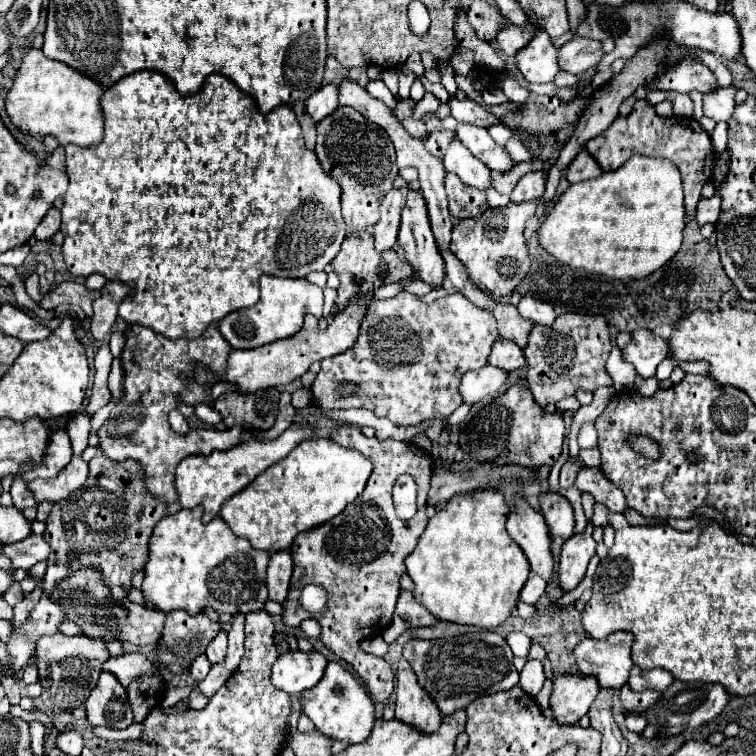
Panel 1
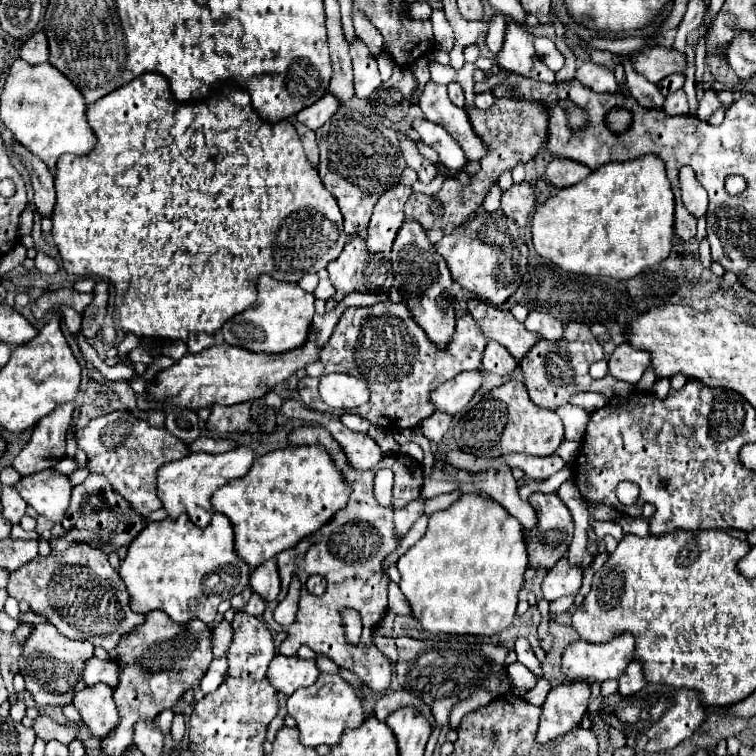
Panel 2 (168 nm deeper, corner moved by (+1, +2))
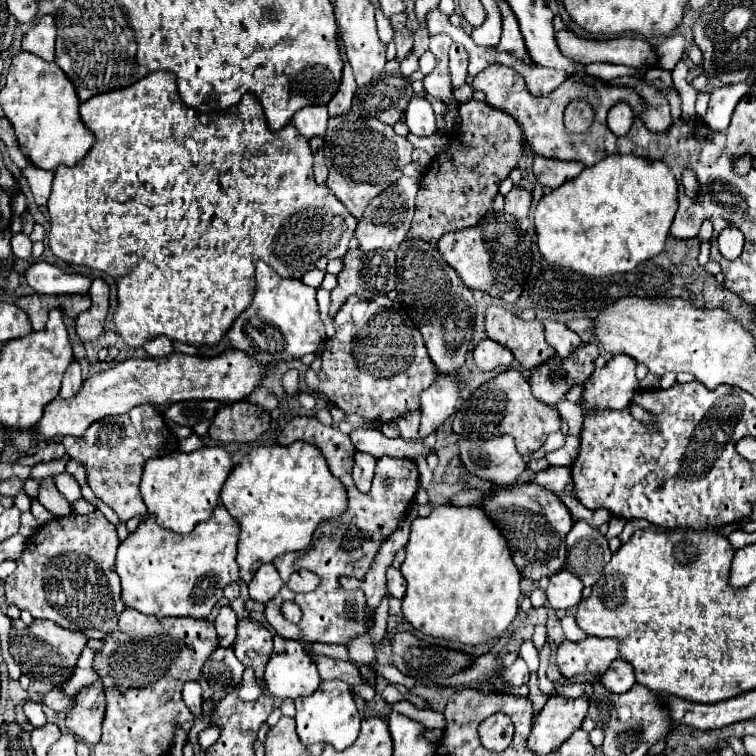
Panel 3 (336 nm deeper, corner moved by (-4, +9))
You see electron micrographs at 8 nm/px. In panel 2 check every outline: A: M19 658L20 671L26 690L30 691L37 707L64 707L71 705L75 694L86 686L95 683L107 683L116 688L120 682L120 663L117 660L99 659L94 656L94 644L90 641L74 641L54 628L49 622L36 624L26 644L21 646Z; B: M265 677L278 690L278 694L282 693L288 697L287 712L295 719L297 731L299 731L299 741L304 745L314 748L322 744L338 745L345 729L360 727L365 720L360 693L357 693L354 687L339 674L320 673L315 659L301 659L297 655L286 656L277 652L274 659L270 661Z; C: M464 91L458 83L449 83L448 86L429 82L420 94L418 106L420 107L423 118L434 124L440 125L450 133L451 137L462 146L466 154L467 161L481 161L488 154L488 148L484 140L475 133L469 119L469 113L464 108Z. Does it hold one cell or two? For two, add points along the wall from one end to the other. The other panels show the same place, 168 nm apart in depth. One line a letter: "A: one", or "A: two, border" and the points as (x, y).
A: two, border (94, 657), (91, 657), (86, 662), (83, 671), (83, 680), (87, 685)
B: two, border (320, 673), (312, 684), (298, 688), (288, 698)
C: two, border (447, 86), (446, 92), (448, 97), (457, 106), (463, 108)

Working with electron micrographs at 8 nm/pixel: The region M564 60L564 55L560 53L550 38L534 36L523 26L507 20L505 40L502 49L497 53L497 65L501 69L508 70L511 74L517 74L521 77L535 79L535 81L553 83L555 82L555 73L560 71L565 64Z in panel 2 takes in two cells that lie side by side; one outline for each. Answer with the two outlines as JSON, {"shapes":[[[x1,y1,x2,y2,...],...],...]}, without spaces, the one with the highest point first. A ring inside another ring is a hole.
{"shapes":[[[507,20,502,49,497,53,497,65,511,74,545,83,555,82,555,73,538,57,534,48,534,34,523,26]],[[535,36,534,38,535,53,544,61,547,68,550,68,553,73,560,71,565,64,565,57,560,53,556,44,547,37]]]}

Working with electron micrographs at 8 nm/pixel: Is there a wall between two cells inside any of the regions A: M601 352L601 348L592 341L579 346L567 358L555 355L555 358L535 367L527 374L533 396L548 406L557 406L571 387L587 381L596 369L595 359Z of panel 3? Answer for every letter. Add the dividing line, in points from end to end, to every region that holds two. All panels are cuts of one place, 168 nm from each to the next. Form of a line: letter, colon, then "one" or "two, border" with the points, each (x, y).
A: one

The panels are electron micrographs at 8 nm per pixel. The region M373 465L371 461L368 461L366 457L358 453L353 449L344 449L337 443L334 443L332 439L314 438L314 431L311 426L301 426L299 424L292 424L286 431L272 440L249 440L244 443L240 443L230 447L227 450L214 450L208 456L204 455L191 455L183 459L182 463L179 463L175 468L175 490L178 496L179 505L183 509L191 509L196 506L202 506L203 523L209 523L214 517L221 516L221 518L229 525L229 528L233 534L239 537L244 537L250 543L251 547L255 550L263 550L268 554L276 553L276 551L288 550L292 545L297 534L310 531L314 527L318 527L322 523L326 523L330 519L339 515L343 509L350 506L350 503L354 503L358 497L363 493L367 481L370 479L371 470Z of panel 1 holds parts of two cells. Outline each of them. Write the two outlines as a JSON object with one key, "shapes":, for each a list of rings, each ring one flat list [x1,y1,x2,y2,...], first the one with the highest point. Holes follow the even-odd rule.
{"shapes":[[[292,424,286,431,272,440,249,440,230,447,227,450,214,450,208,456,191,455,183,459,175,468,175,490,179,505,183,509,202,506,203,523,209,523,214,517,220,516,220,509,229,497,252,483,259,474,280,459,290,454,293,448,309,438,314,438,311,426]],[[309,438,229,497,220,516,233,534,247,539,253,549,268,554,288,550,297,534,326,523,354,503,372,469,371,461,356,450,344,449,330,438]]]}

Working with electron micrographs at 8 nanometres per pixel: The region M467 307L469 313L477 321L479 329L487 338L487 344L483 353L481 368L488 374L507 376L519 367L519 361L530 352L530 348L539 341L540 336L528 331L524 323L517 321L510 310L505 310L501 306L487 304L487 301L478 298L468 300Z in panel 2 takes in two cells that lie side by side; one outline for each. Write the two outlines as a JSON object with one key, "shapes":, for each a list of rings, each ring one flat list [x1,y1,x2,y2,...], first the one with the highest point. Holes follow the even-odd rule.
{"shapes":[[[472,298,468,300,467,307,487,340,501,343,515,360,523,359,540,339,538,334,528,331,524,323,517,321,510,310,501,306]],[[487,340,481,368,488,374,507,376,519,367,519,361,511,356,506,347,493,340]]]}

